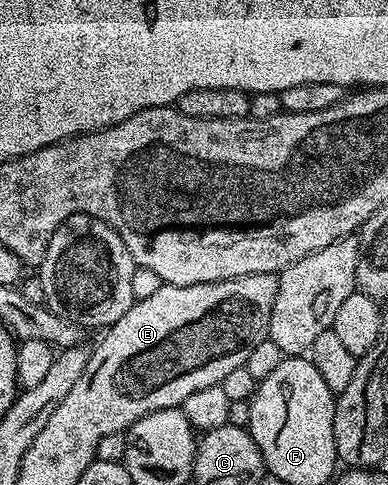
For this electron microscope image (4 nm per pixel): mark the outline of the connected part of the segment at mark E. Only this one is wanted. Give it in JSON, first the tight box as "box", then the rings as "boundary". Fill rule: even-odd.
{"box":[40,273,276,463],"boundary":[[[255,273],[186,287],[162,285],[151,297],[134,301],[127,313],[123,313],[123,317],[119,317],[119,321],[112,323],[102,334],[105,336],[101,344],[90,350],[83,377],[79,377],[75,389],[67,393],[66,404],[72,407],[73,403],[78,417],[85,423],[74,429],[73,439],[57,439],[53,429],[46,429],[40,437],[40,442],[45,443],[46,453],[57,463],[67,462],[69,455],[73,454],[82,455],[85,461],[92,460],[102,435],[124,432],[149,411],[180,408],[181,403],[195,393],[195,389],[220,385],[231,369],[245,366],[251,349],[255,349],[255,345],[268,336],[271,305],[275,305],[276,292],[276,274]]]}

